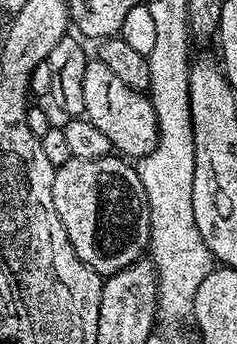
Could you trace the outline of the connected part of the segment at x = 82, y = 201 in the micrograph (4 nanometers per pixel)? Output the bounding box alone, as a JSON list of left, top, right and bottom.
[54,156,149,276]

